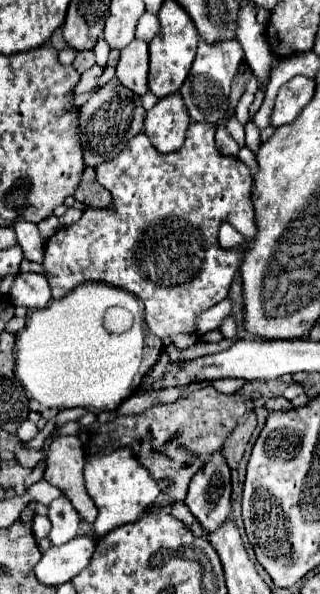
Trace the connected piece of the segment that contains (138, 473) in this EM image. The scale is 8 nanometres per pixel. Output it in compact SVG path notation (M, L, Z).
M117 449L115 453L109 453L103 457L87 457L85 485L87 485L87 493L91 495L91 499L99 509L99 515L93 523L93 531L97 537L103 537L111 529L139 519L159 495L159 487L155 485L155 481L151 481L151 475L147 473L147 469L135 463L129 449Z

